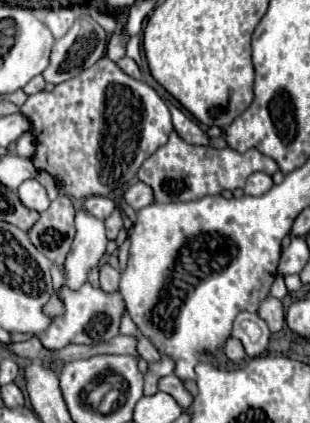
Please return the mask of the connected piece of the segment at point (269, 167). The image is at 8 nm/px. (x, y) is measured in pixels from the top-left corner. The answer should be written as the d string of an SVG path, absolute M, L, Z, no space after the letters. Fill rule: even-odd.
M177 132L169 134L167 144L163 144L157 152L153 152L137 172L137 178L151 186L155 204L171 204L171 202L191 202L209 194L221 194L223 190L243 188L247 178L253 172L265 172L273 176L279 170L277 162L259 150L247 150L239 154L233 148L211 148L211 146L193 146L187 144Z

